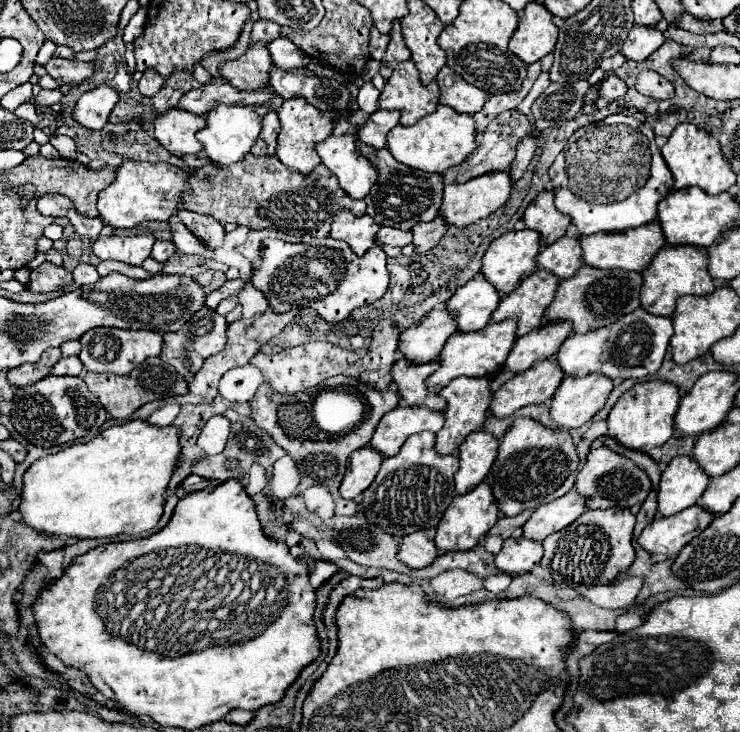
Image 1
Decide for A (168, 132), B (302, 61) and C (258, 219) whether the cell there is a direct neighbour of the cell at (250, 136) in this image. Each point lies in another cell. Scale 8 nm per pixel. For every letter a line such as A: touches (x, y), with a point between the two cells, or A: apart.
A: touches (199, 131)
B: apart
C: touches (230, 165)

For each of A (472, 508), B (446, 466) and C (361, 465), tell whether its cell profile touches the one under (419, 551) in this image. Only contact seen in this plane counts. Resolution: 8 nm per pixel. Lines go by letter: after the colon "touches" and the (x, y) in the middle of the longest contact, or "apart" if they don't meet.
A: touches (435, 543)
B: touches (416, 531)
C: apart

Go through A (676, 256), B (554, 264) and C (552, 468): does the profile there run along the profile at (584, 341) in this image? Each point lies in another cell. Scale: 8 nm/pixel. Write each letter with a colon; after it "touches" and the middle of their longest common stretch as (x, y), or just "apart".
A: touches (653, 313)
B: apart
C: apart

